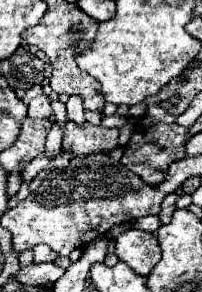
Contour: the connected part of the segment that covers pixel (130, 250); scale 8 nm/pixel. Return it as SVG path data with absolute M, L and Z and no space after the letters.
M126 230L116 238L116 256L136 274L148 276L160 260L160 246L154 234L142 230Z

